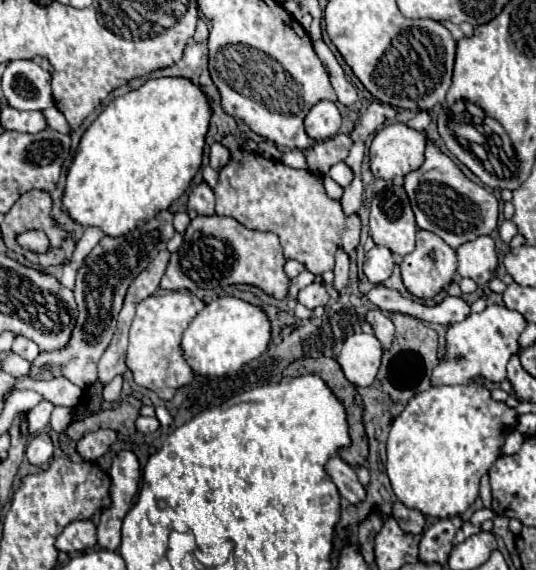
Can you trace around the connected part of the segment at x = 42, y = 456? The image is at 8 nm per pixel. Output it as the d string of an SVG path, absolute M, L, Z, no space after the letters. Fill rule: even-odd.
M36 433L30 437L30 443L26 447L26 457L32 465L42 465L52 459L52 441L46 433Z

